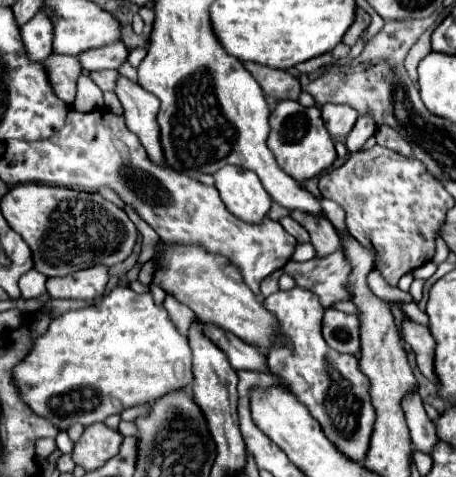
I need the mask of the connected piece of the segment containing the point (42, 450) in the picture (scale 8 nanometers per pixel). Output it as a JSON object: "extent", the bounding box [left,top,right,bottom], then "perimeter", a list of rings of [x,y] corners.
{"extent":[37,439,55,459],"perimeter":[[[39,439],[37,443],[37,457],[41,459],[49,459],[49,455],[55,451],[55,439]]]}

